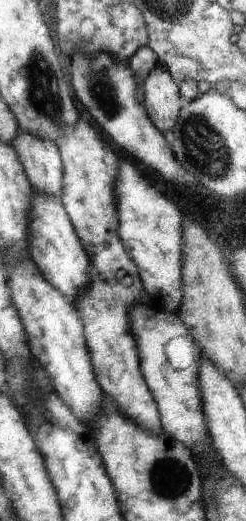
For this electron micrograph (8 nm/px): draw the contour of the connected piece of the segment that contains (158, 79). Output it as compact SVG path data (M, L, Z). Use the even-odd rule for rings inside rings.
M159 64L151 69L145 77L143 86L143 103L155 126L167 136L181 114L181 98L177 83L171 80L169 70Z

